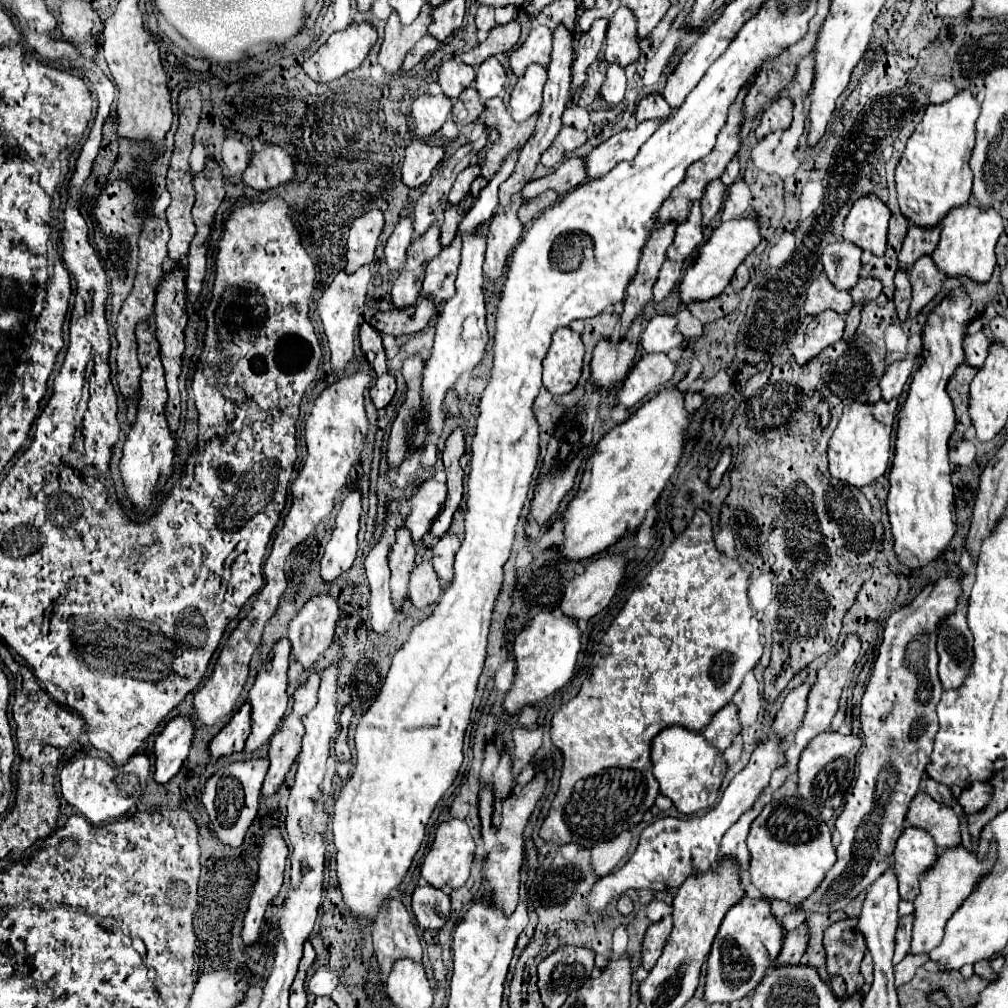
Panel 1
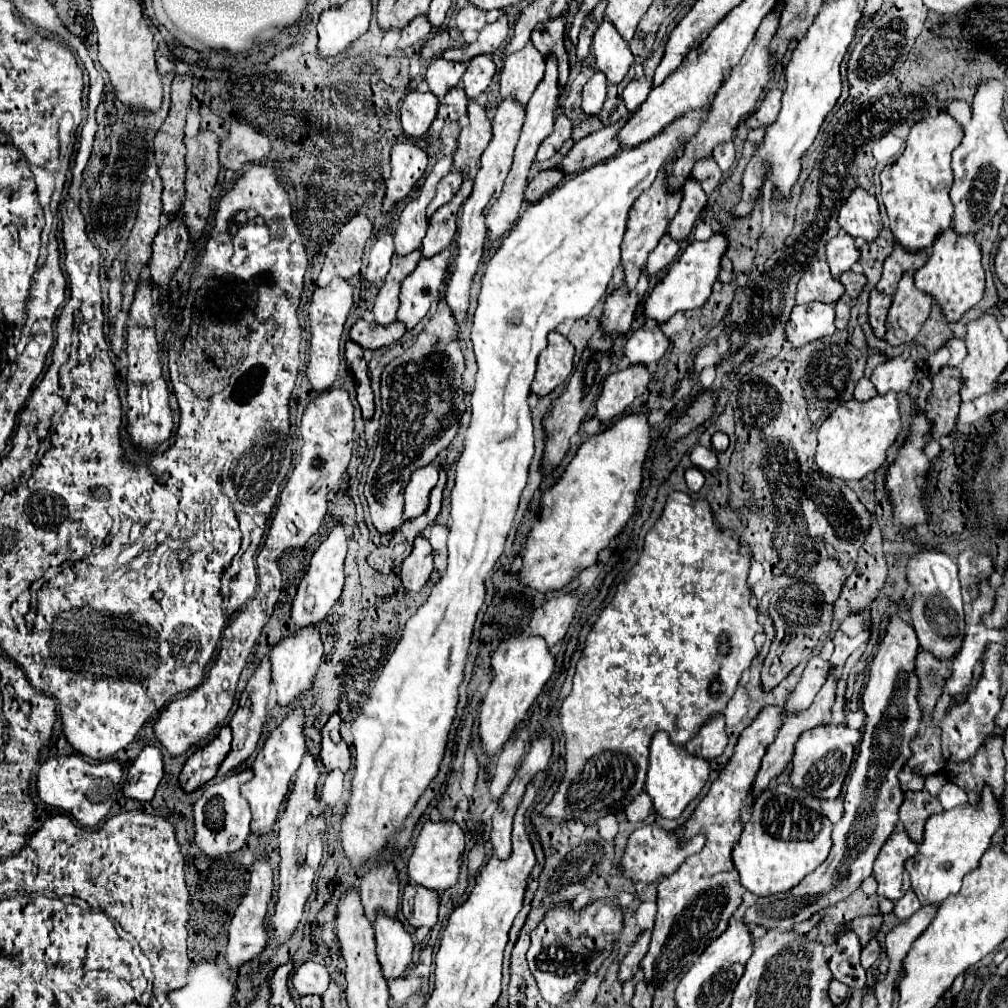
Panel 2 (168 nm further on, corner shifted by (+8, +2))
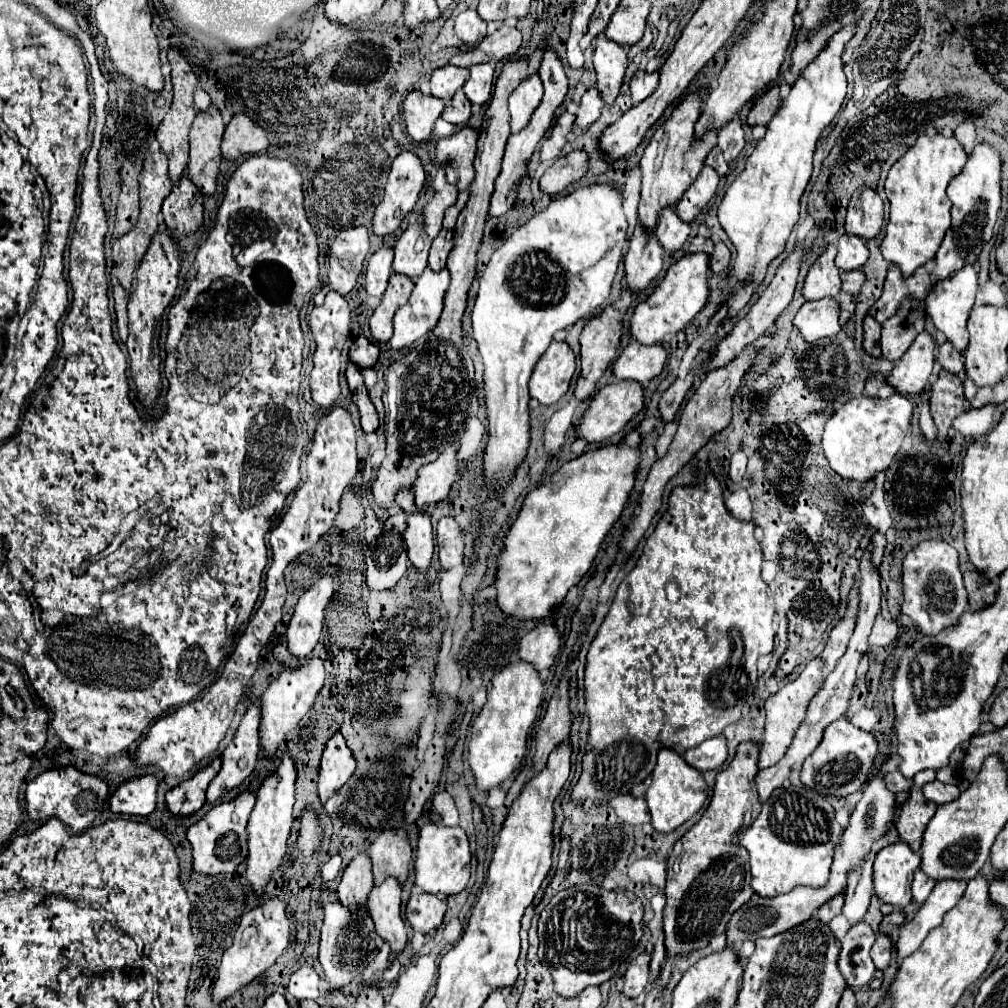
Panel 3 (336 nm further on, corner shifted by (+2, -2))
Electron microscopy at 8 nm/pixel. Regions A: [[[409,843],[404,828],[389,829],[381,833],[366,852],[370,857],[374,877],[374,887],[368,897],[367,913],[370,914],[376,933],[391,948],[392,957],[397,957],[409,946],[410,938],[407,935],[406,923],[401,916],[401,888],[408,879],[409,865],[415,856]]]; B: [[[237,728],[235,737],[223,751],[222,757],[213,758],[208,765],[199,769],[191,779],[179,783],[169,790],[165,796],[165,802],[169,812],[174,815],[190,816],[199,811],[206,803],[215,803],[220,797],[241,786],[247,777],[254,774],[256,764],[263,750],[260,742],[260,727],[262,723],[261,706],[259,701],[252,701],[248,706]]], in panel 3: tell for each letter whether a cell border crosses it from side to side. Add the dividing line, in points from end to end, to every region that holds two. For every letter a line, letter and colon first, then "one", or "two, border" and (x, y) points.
A: two, border (401, 885), (393, 877), (387, 877), (374, 886)
B: two, border (222, 757), (220, 769), (210, 781), (205, 791), (206, 801)

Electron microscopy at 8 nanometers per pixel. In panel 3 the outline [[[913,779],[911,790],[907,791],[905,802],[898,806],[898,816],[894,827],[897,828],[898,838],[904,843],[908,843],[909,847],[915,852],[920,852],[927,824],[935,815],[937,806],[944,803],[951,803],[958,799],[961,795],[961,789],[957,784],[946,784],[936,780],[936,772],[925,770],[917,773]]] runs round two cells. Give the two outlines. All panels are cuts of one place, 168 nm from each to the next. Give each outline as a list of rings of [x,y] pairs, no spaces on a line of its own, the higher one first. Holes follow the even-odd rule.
[[[925,770],[917,773],[913,779],[911,790],[907,791],[905,802],[898,806],[898,816],[894,827],[898,838],[915,852],[920,852],[927,824],[935,815],[937,806],[923,796],[923,787],[936,780],[936,772]]]
[[[938,780],[924,785],[922,791],[923,796],[926,797],[928,801],[933,801],[936,805],[951,803],[961,795],[961,789],[959,789],[957,784],[946,784]]]

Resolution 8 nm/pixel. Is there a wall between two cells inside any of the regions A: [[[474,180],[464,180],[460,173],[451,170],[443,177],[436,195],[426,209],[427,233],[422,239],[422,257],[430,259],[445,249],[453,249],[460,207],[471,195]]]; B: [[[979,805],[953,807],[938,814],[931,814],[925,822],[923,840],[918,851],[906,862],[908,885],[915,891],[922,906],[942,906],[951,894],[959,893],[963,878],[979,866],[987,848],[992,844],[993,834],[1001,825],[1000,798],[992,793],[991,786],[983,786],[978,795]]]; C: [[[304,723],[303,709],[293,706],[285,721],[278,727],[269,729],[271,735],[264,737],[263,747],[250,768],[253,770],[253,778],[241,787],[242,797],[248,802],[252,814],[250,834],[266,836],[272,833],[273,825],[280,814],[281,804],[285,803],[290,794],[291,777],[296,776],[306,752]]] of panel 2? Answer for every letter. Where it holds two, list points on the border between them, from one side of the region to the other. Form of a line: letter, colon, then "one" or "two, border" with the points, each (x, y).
A: two, border (464, 180), (452, 196), (429, 220)
B: one
C: one

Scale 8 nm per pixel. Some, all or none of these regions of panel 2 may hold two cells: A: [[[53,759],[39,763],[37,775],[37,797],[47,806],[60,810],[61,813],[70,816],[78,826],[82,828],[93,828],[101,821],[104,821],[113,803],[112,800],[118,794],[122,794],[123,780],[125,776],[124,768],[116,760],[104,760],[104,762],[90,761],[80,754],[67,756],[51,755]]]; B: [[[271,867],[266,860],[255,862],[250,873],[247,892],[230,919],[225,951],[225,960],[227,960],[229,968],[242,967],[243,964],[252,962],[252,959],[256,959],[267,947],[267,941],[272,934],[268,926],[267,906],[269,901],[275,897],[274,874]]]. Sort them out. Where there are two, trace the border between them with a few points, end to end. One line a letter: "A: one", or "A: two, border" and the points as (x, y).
A: one
B: one

